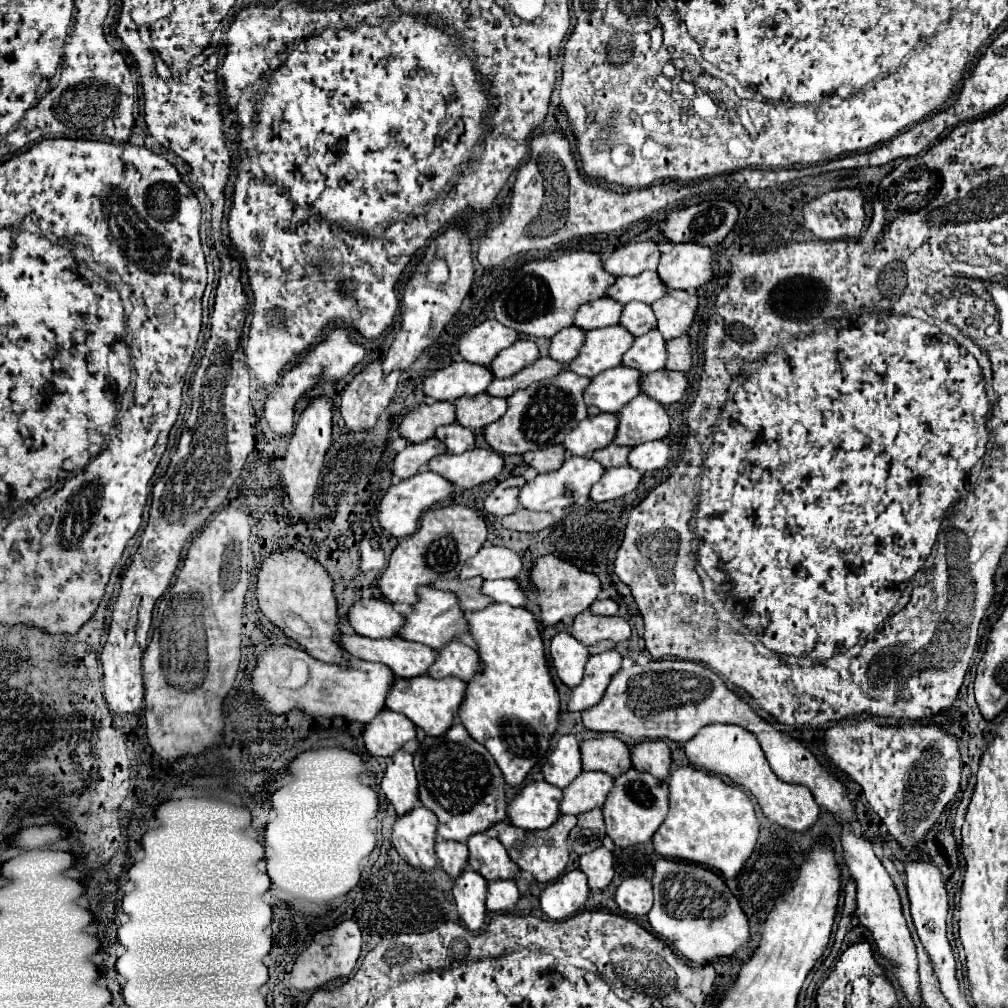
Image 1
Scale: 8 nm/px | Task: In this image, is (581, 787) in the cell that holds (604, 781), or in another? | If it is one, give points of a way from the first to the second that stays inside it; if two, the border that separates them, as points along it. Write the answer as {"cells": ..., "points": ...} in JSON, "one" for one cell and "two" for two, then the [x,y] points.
{"cells":"one","points":[[601,777]]}

